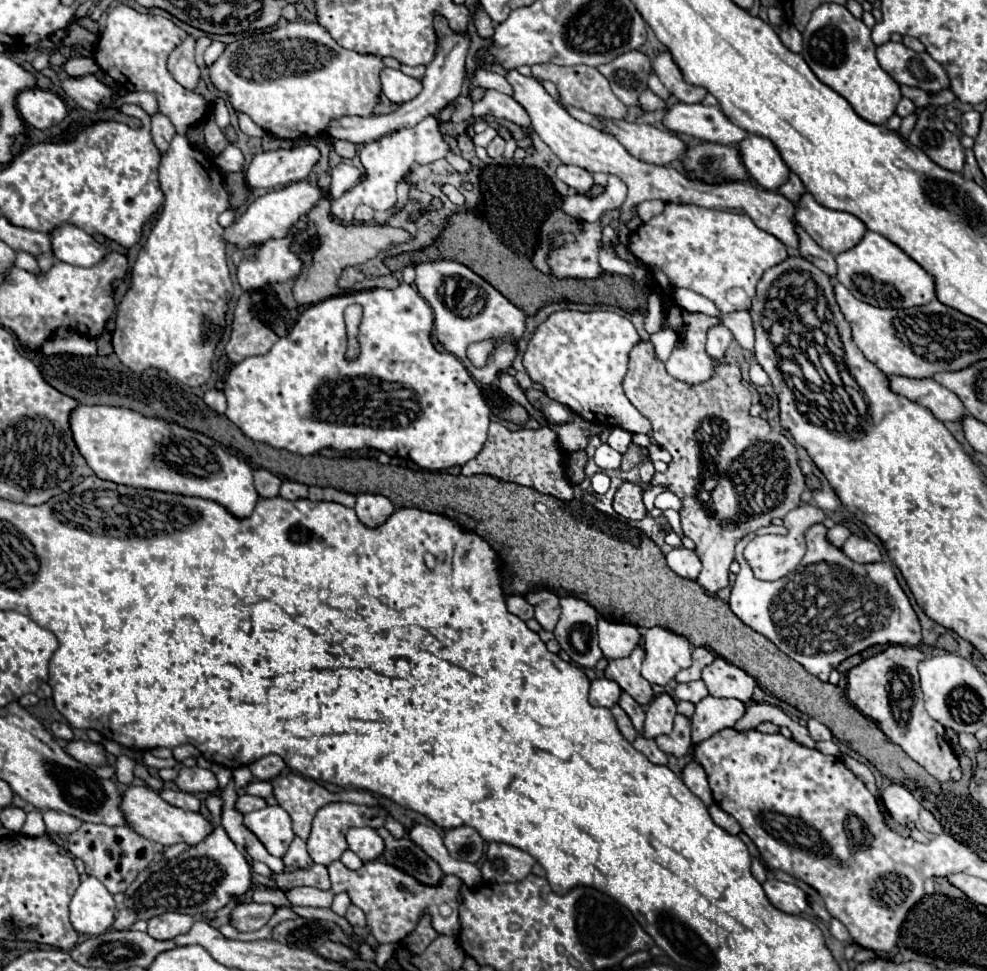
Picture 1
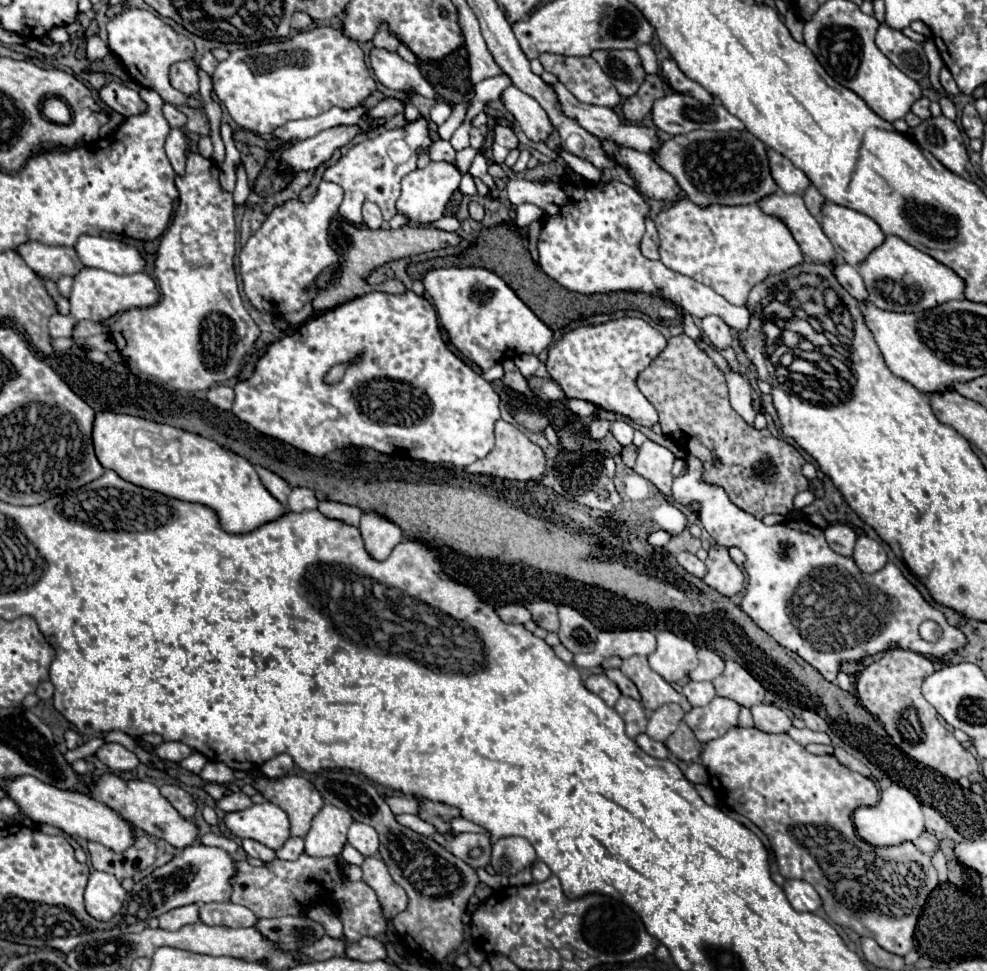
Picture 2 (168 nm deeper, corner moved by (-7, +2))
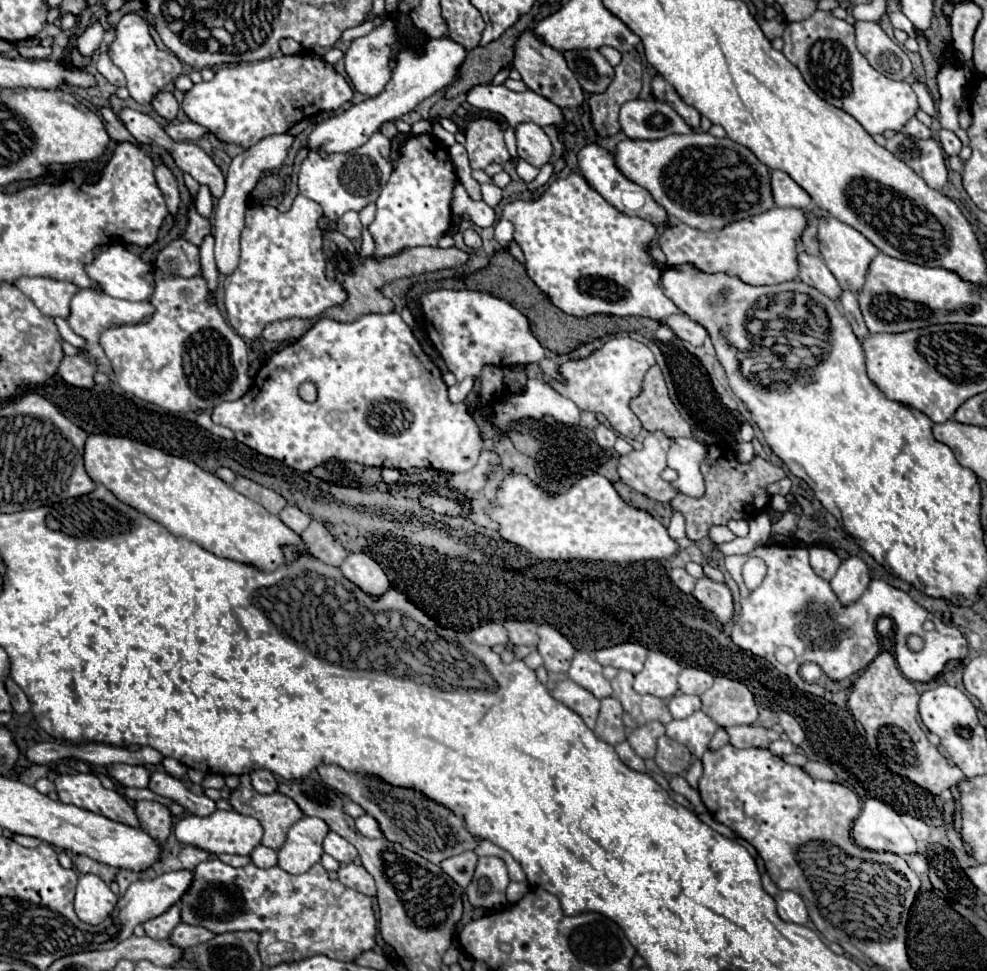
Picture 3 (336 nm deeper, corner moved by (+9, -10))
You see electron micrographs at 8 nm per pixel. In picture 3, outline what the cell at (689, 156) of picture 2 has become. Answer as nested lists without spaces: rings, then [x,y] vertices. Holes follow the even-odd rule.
[[[690,132],[690,134],[672,134],[672,136],[666,136],[664,140],[622,140],[616,144],[616,152],[612,154],[614,156],[614,162],[616,162],[616,168],[628,178],[632,180],[634,184],[646,188],[652,198],[666,208],[666,212],[674,218],[674,220],[680,220],[684,224],[688,224],[690,228],[696,228],[696,230],[720,230],[736,220],[744,220],[744,218],[750,218],[750,216],[756,216],[756,214],[762,214],[766,210],[770,210],[774,206],[774,200],[772,200],[772,188],[770,188],[770,168],[766,164],[762,164],[746,146],[730,140],[730,138],[714,138],[712,134],[708,132]]]

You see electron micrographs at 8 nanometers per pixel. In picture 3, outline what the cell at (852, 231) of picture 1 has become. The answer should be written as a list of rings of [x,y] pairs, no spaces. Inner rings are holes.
[[[824,218],[824,220],[820,220],[818,240],[820,240],[822,258],[824,258],[826,266],[830,268],[830,272],[840,282],[840,286],[844,290],[854,292],[854,294],[860,292],[860,288],[864,286],[864,276],[868,272],[868,264],[880,254],[880,250],[866,236],[862,236],[858,230],[854,230],[852,226],[844,224],[844,222],[836,220],[836,218]]]

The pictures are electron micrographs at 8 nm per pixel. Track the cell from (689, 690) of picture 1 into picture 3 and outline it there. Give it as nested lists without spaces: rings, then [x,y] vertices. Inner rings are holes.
[[[676,694],[670,704],[670,712],[674,718],[688,718],[692,712],[700,710],[700,698],[698,696],[688,696],[688,694]]]

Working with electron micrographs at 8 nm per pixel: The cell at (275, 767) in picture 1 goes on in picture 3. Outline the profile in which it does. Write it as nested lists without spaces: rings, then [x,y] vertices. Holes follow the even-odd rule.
[[[254,770],[250,776],[252,776],[252,786],[254,786],[256,792],[260,792],[260,794],[276,792],[278,780],[274,778],[272,772],[268,772],[268,770]]]

